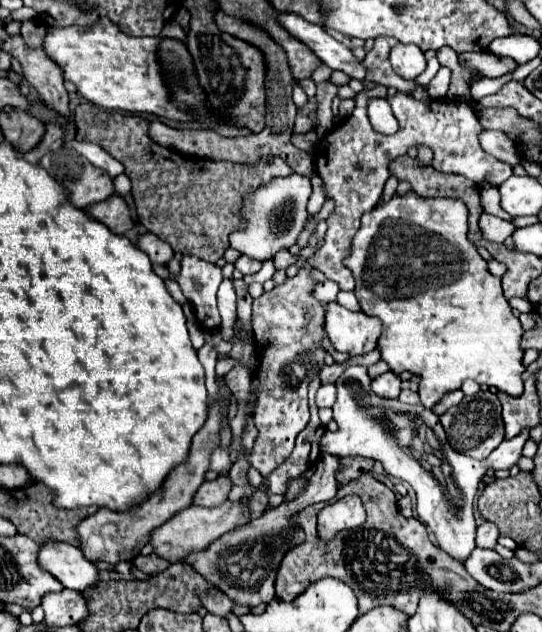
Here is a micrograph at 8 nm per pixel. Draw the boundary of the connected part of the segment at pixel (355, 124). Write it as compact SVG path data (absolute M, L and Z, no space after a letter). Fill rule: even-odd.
M377 86L373 90L361 92L355 98L357 106L355 112L345 118L339 126L335 126L331 132L327 132L317 146L315 152L315 166L317 176L323 180L323 192L325 198L331 198L335 202L335 210L327 218L327 234L325 242L317 248L313 256L307 258L307 262L325 274L327 280L333 280L339 284L341 290L353 290L355 280L351 278L349 270L343 266L343 258L347 256L349 242L353 234L359 230L359 220L365 212L373 210L381 198L383 186L389 180L389 164L397 158L407 154L407 148L425 142L433 152L433 166L447 174L463 174L471 182L479 184L489 180L489 184L499 186L505 182L513 170L509 164L499 162L497 158L489 156L479 146L479 120L475 118L475 112L471 104L467 102L443 102L443 100L431 100L431 102L419 102L411 96L397 92L393 96L387 94L385 86ZM371 98L385 98L391 104L393 116L399 122L399 130L391 136L379 134L373 130L369 118L367 118L367 104Z

